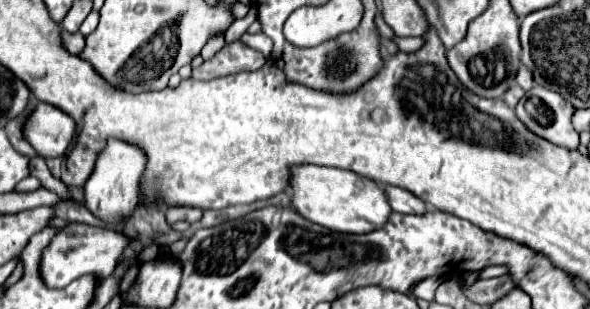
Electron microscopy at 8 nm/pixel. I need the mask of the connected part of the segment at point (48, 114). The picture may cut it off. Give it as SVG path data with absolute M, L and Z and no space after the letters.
M37 102L29 122L25 122L25 138L43 158L63 156L75 134L75 122L69 114L47 102Z

